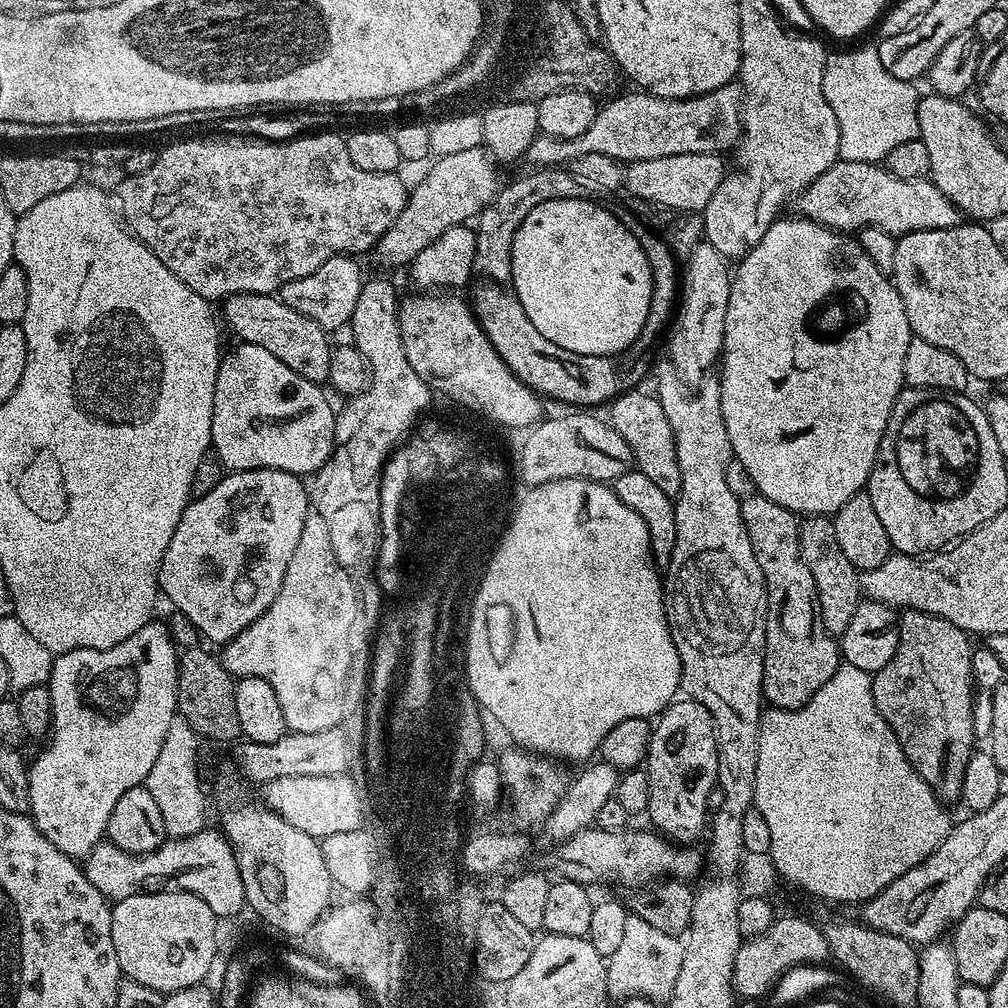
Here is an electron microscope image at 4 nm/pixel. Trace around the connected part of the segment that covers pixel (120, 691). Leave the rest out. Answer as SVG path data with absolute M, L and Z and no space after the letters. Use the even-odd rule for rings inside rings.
M149 622L142 626L142 630L134 630L126 642L118 642L118 646L109 648L79 648L69 652L59 653L53 659L52 673L49 674L46 687L50 694L50 706L52 707L52 726L50 735L47 737L44 749L37 754L28 764L28 812L32 821L38 826L38 830L62 854L73 858L84 858L95 850L97 844L105 839L108 831L108 819L111 811L114 810L118 798L126 794L126 790L139 788L150 774L150 766L154 766L154 761L158 758L158 750L162 750L162 742L166 742L166 730L170 730L170 722L178 714L176 699L178 698L178 649L172 641L172 635L168 632L167 623Z

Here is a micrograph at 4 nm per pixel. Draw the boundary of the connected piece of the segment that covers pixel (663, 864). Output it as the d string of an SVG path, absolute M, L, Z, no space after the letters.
M598 827L585 828L559 847L558 856L562 860L559 872L565 879L585 886L598 882L612 882L624 886L649 885L654 881L671 878L690 880L704 866L703 855L692 846L672 843L655 831L634 830L602 831Z

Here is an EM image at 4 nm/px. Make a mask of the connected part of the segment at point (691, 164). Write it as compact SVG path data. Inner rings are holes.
M715 152L706 154L670 154L670 158L646 158L634 160L626 168L626 192L646 202L657 204L662 209L674 212L703 213L706 202L725 178L723 155Z

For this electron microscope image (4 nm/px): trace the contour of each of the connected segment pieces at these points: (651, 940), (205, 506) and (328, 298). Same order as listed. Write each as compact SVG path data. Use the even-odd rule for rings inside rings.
M629 914L626 931L618 950L607 957L608 994L612 998L641 996L647 1000L666 1002L672 996L674 982L678 982L678 969L682 967L683 947L662 930L650 926L642 917Z
M277 468L229 471L210 494L197 496L185 506L174 538L170 538L166 554L162 554L156 582L163 599L165 596L175 611L186 614L209 645L230 643L274 602L286 578L286 566L290 566L294 546L298 546L298 538L302 538L309 498L309 489L304 483L301 477Z
M346 255L322 262L314 274L306 274L306 278L294 278L294 282L283 284L278 293L280 301L290 306L290 310L298 310L298 314L306 314L306 318L314 318L314 322L325 330L343 329L354 314L354 306L366 279L365 273L360 273L360 264L356 260L359 259Z

